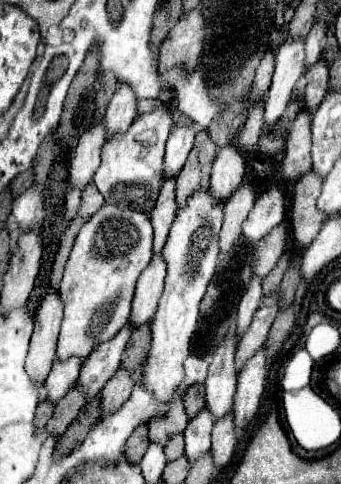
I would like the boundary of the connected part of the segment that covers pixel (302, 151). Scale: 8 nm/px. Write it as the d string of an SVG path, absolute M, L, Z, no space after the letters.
M300 109L296 115L292 127L288 129L288 141L286 141L286 155L282 159L282 177L290 183L294 183L298 177L304 175L304 171L310 169L310 147L312 147L312 133L310 133L310 113L308 109Z

